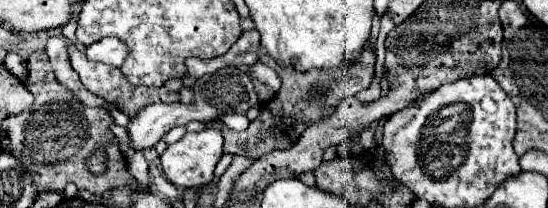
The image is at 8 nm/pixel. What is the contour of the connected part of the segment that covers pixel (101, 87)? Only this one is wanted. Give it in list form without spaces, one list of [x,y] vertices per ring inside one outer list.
[[[69,43],[69,59],[71,59],[73,69],[79,73],[81,83],[83,83],[91,93],[95,93],[97,97],[101,97],[101,99],[105,99],[107,103],[115,105],[117,109],[121,109],[121,111],[123,111],[125,115],[129,115],[129,117],[135,117],[135,113],[137,113],[139,109],[143,109],[143,107],[147,107],[147,105],[151,105],[151,103],[175,103],[175,101],[179,101],[179,93],[167,91],[165,87],[135,87],[135,85],[131,85],[131,83],[123,77],[121,69],[111,67],[111,65],[105,65],[105,63],[93,63],[93,61],[89,61],[89,59],[85,57],[85,53],[77,51],[77,47],[71,45],[71,43]]]

